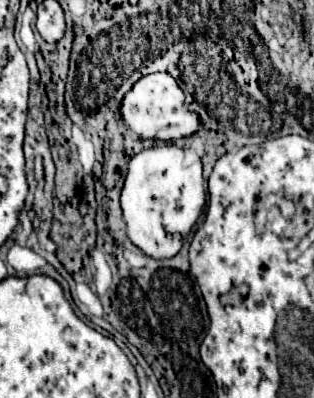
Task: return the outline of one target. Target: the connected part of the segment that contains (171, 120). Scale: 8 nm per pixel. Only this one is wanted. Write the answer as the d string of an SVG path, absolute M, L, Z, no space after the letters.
M153 72L139 78L121 100L121 116L133 136L139 140L173 142L185 136L193 136L201 130L199 114L187 108L185 94L169 72Z

